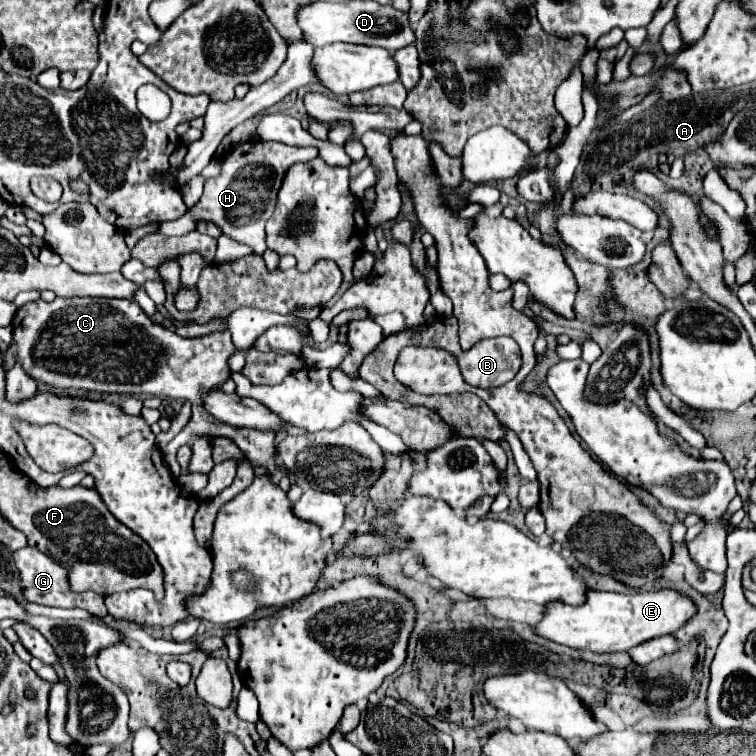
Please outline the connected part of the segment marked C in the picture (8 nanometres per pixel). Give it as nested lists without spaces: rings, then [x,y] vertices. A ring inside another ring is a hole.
[[[57,297],[51,303],[43,299],[29,301],[17,309],[11,325],[13,339],[3,353],[5,371],[19,361],[29,377],[59,389],[131,395],[147,393],[169,399],[189,399],[193,405],[193,418],[161,451],[163,463],[169,467],[169,473],[175,479],[181,475],[181,467],[175,461],[177,449],[193,443],[201,435],[233,439],[255,467],[267,469],[267,477],[275,485],[279,485],[283,477],[291,475],[287,467],[275,461],[275,433],[225,425],[203,407],[203,395],[213,387],[219,387],[229,377],[227,359],[235,351],[229,331],[183,339],[163,325],[151,321],[135,301],[105,297]]]

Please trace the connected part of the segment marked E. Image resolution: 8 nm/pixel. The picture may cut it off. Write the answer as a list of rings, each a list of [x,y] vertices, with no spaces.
[[[675,589],[639,591],[639,593],[627,593],[627,595],[591,591],[587,595],[587,603],[581,607],[571,607],[557,601],[549,603],[547,615],[535,627],[535,631],[537,635],[549,641],[563,643],[575,649],[589,649],[595,653],[619,653],[619,651],[629,651],[633,647],[629,651],[633,663],[647,665],[659,657],[673,655],[679,651],[679,641],[667,633],[675,633],[677,629],[681,629],[695,613],[697,613],[697,607],[691,601],[691,597]]]

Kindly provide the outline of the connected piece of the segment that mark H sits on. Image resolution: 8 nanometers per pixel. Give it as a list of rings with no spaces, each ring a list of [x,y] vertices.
[[[251,141],[237,145],[225,159],[223,171],[217,179],[207,179],[205,191],[199,203],[193,207],[193,215],[160,224],[158,233],[166,236],[182,236],[195,229],[195,219],[215,223],[225,235],[253,249],[255,255],[263,255],[265,245],[265,223],[273,215],[277,203],[277,191],[281,187],[287,167],[293,163],[305,163],[319,157],[317,147],[289,147],[273,141]]]

